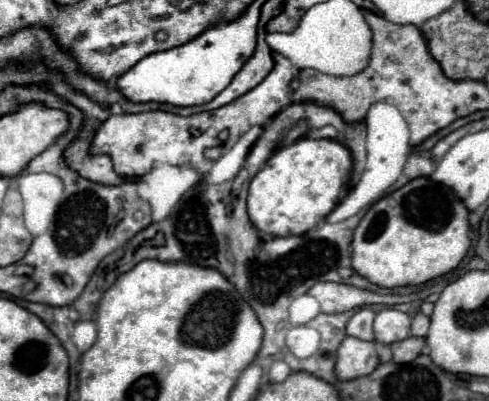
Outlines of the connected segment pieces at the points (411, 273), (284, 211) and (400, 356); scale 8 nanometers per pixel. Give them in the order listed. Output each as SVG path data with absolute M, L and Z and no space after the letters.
M420 177L376 201L360 219L352 237L352 269L386 289L422 285L452 271L468 247L468 209L450 189Z
M300 139L290 147L278 149L266 165L258 171L258 175L250 181L248 191L248 217L252 225L264 233L266 237L288 237L288 235L304 235L318 221L322 221L338 203L338 195L342 185L346 183L352 169L350 151L330 139Z
M408 337L408 339L396 341L394 345L390 345L390 349L392 349L392 361L396 365L412 363L420 355L422 347L424 347L424 339L418 339L418 337Z

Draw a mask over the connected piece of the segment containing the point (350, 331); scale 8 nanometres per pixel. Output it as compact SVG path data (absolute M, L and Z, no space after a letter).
M360 309L356 315L346 325L346 335L356 337L360 341L372 341L372 321L374 321L374 311L372 309Z

